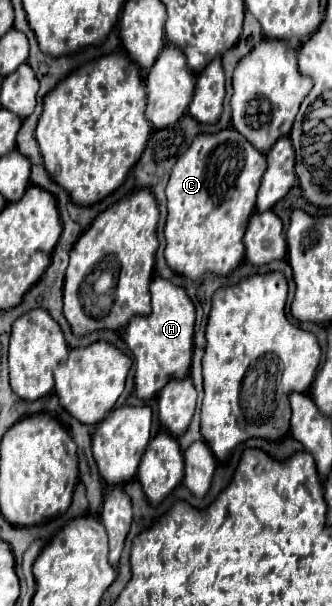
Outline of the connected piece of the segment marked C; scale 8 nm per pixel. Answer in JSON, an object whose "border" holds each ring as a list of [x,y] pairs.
{"border":[[[224,128],[216,134],[200,134],[190,144],[188,152],[174,164],[166,196],[166,262],[168,266],[198,280],[206,272],[228,274],[244,258],[244,228],[254,212],[256,192],[266,170],[266,158],[234,128]]]}

